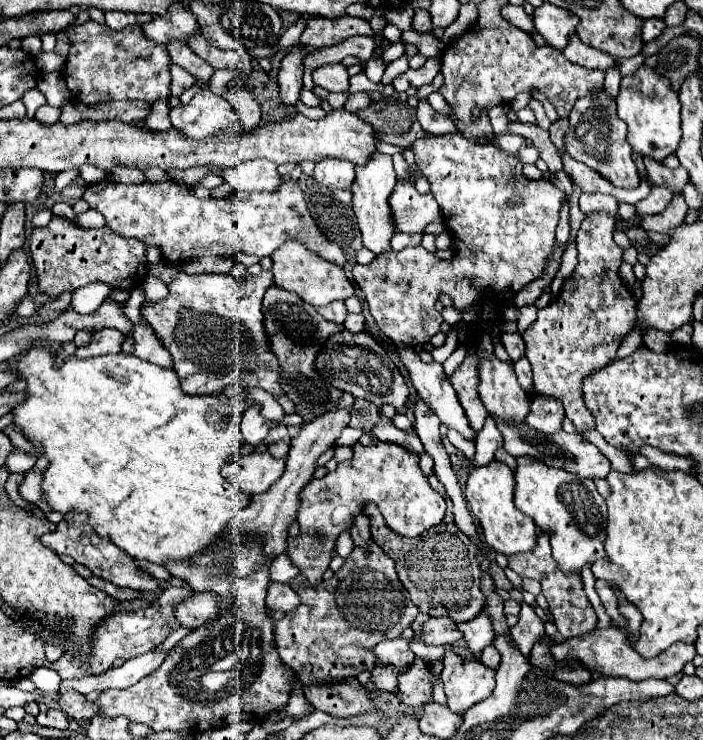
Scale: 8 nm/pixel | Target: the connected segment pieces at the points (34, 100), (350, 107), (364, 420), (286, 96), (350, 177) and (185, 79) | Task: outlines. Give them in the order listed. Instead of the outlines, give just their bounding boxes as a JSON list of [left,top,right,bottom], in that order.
[[21,88,47,118],[344,92,371,112],[349,400,379,430],[279,46,307,108],[313,160,355,190],[169,64,195,96]]

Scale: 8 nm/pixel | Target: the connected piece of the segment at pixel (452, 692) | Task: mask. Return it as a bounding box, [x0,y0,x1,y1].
[441,650,495,714]

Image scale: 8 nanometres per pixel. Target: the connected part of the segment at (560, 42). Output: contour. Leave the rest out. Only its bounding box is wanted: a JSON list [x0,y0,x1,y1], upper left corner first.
[533,2,579,50]

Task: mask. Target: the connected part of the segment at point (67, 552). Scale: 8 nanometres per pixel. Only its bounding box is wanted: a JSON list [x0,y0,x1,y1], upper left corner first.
[41,512,159,592]

